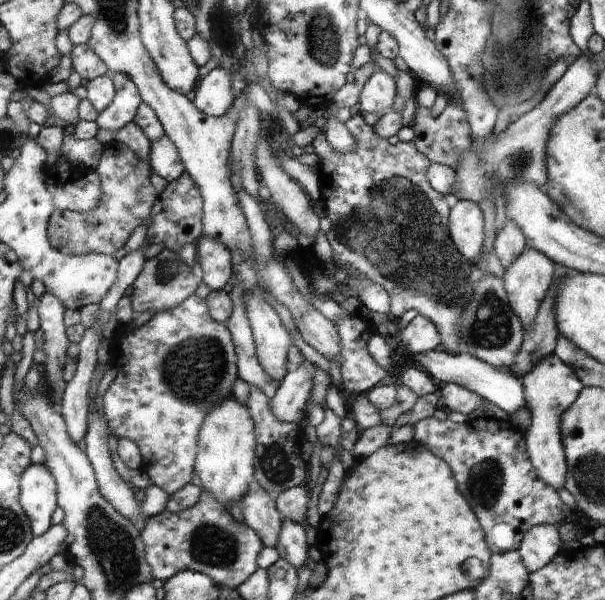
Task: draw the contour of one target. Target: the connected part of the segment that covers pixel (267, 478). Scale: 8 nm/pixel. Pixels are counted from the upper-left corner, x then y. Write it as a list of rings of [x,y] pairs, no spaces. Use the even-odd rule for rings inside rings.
[[[250,386],[247,408],[253,423],[256,442],[253,484],[260,486],[261,490],[276,500],[284,490],[307,483],[314,443],[312,434],[301,424],[279,422],[269,410],[269,399],[258,388]]]

